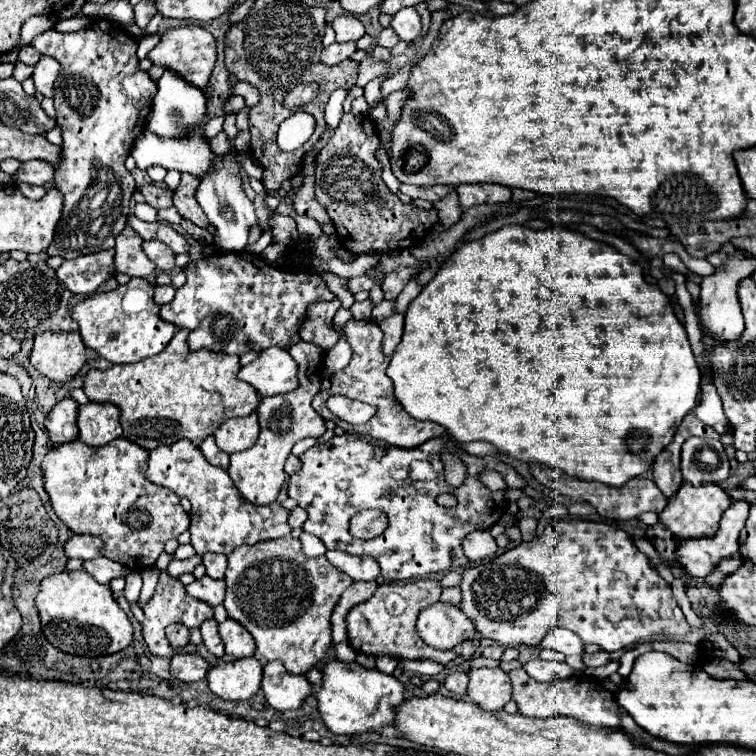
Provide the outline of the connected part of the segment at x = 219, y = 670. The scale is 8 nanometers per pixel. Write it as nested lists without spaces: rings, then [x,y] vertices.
[[[244,657],[236,661],[220,661],[210,667],[206,681],[214,695],[226,701],[250,699],[260,691],[262,663],[256,657]]]

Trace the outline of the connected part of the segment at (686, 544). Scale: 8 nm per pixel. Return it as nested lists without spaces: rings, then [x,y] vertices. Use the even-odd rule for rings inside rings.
[[[734,501],[732,507],[724,511],[724,517],[720,521],[716,535],[710,535],[710,537],[704,537],[704,539],[682,541],[680,543],[680,563],[684,563],[684,567],[688,567],[688,573],[692,573],[694,577],[708,577],[722,559],[738,557],[736,539],[738,539],[740,529],[744,527],[746,517],[748,517],[748,501]]]

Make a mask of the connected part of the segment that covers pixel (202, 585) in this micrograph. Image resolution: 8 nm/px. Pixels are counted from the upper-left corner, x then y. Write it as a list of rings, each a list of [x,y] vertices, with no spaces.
[[[204,575],[202,579],[196,579],[194,583],[186,585],[186,593],[216,607],[224,601],[224,581],[210,579],[208,575]]]

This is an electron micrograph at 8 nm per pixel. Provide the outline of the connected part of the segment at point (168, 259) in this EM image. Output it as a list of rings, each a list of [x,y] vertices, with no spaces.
[[[144,241],[142,243],[142,251],[148,255],[150,261],[156,263],[156,269],[158,271],[164,271],[164,273],[172,273],[174,271],[174,253],[168,245],[160,243],[160,241]]]

